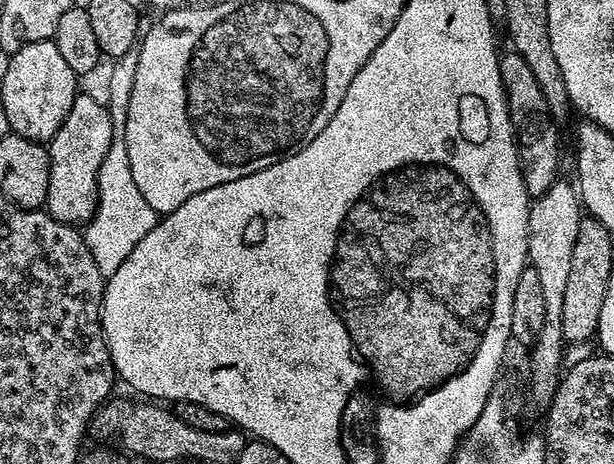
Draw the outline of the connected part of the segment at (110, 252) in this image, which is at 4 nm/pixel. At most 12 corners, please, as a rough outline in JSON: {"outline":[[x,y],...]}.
{"outline":[[137,49],[113,59],[106,90],[114,139],[100,164],[84,237],[116,272],[160,215],[144,200],[126,147]]}

